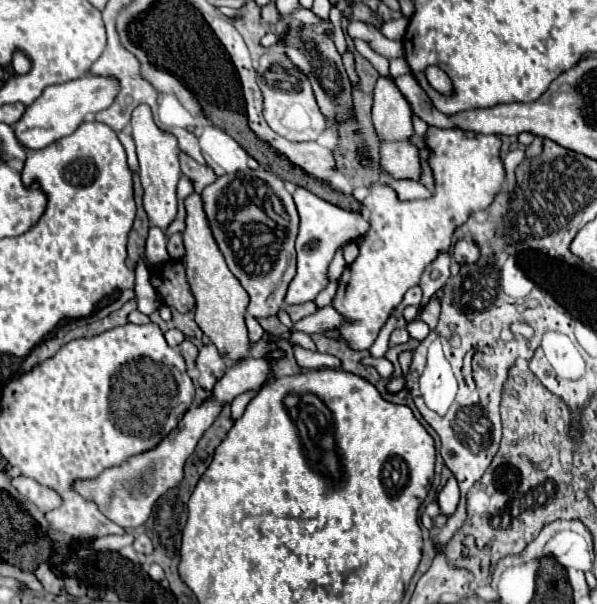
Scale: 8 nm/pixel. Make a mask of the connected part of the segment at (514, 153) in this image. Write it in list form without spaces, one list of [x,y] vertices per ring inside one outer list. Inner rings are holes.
[[[514,148],[514,150],[510,150],[506,156],[504,156],[504,168],[506,168],[506,182],[508,182],[508,186],[510,186],[510,190],[514,190],[514,186],[516,186],[516,182],[514,182],[514,168],[520,164],[524,160],[524,152],[522,150],[518,150],[518,148]]]

